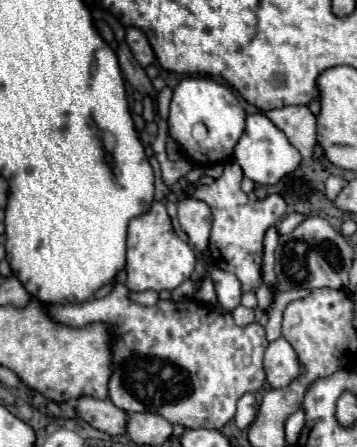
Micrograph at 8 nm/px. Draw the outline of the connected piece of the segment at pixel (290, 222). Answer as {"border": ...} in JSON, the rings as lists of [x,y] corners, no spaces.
{"border":[[[294,213],[285,217],[278,226],[278,232],[281,234],[288,234],[292,232],[305,217],[302,214]]]}

